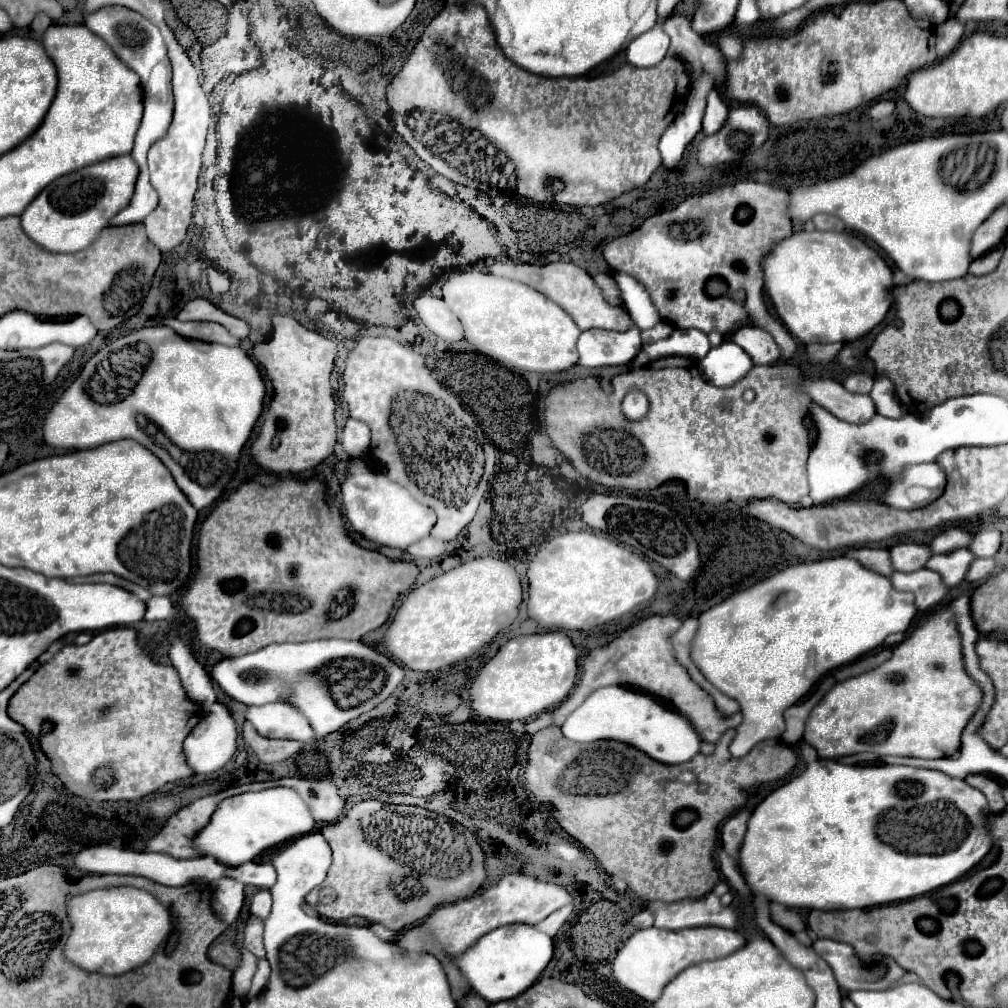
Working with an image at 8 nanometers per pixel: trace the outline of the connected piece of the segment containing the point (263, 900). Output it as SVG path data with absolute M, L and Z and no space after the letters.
M260 890L254 894L252 902L250 902L250 912L260 918L260 920L266 920L268 914L272 910L272 898L270 898L270 892L268 890Z

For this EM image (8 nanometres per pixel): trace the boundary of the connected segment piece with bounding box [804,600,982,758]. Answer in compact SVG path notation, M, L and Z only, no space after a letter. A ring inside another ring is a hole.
M950 600L940 604L936 610L932 610L930 614L918 618L916 626L912 628L910 636L900 642L894 650L892 650L892 658L886 660L884 664L880 664L878 668L870 670L870 672L864 672L864 674L858 674L854 678L848 678L844 682L838 682L834 684L826 694L824 698L812 708L808 720L806 720L806 730L804 730L804 740L808 744L812 744L818 752L820 758L840 758L840 756L848 756L848 754L858 754L858 752L874 752L878 756L916 756L916 758L950 758L954 752L960 750L960 736L962 736L962 730L966 726L966 722L974 716L974 712L978 710L980 702L982 702L982 690L976 686L976 682L970 678L970 674L966 674L966 666L964 666L964 658L962 658L962 636L958 634L958 626L954 622L954 614L950 610ZM892 674L900 674L902 676L902 684L894 686L890 682L890 676Z

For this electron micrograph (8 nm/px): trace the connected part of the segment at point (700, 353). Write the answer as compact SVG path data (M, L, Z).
M674 330L672 336L646 344L644 352L648 354L650 362L666 356L684 356L702 360L710 350L710 340L700 330Z

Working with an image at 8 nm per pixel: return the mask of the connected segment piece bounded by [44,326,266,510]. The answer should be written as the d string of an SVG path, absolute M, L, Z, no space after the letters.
M168 326L142 328L110 342L86 362L80 376L46 416L44 442L64 450L84 450L132 438L166 464L196 510L206 510L226 492L238 470L240 452L262 414L264 396L266 386L258 366L242 348L188 340Z

